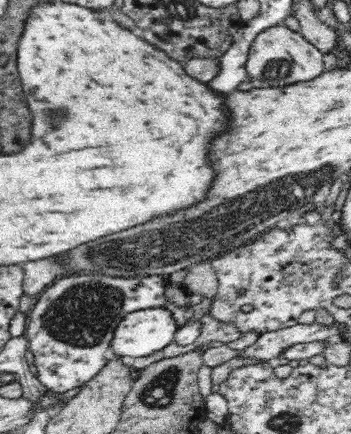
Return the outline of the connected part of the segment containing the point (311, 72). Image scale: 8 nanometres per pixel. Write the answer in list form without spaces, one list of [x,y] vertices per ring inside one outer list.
[[[281,23],[263,30],[251,43],[246,69],[250,80],[265,82],[266,86],[287,86],[301,80],[313,80],[324,71],[323,53],[301,33]]]

